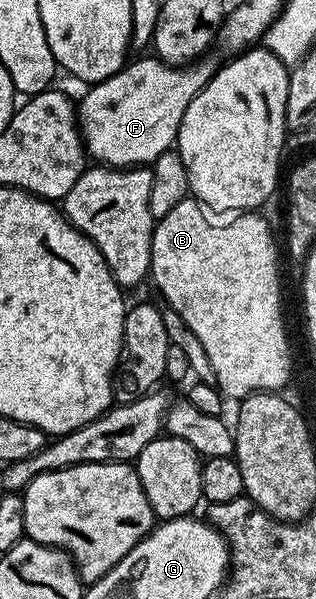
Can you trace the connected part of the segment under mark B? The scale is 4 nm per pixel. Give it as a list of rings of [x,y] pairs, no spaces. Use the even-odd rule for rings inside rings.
[[[189,197],[178,201],[178,205],[153,226],[151,282],[156,282],[165,299],[163,302],[172,307],[174,313],[186,321],[190,333],[202,341],[221,395],[239,401],[258,391],[279,392],[292,375],[292,351],[288,348],[284,315],[280,312],[280,255],[276,252],[272,227],[260,213],[237,214],[221,227],[204,223],[204,215],[205,208]]]

